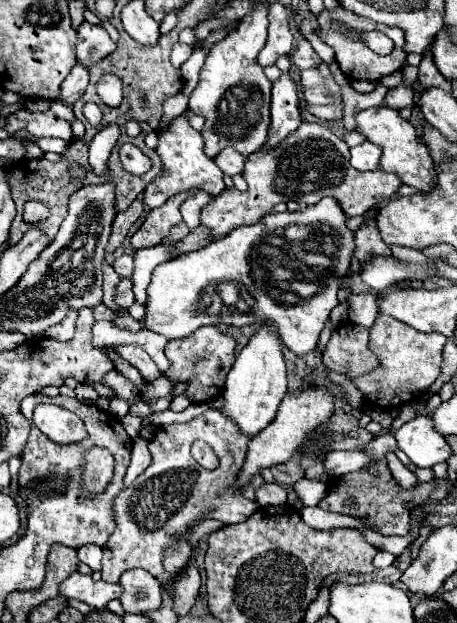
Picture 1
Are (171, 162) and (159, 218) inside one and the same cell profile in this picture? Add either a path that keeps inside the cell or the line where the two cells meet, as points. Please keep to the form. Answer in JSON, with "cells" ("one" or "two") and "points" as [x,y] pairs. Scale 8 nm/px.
{"cells":"two","points":[[151,210],[163,207],[169,198],[181,192],[189,191],[193,188],[199,188],[200,191]]}

